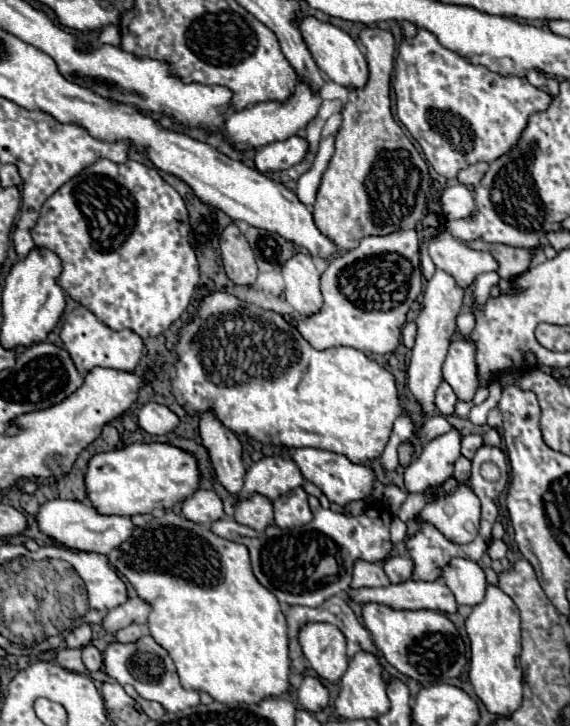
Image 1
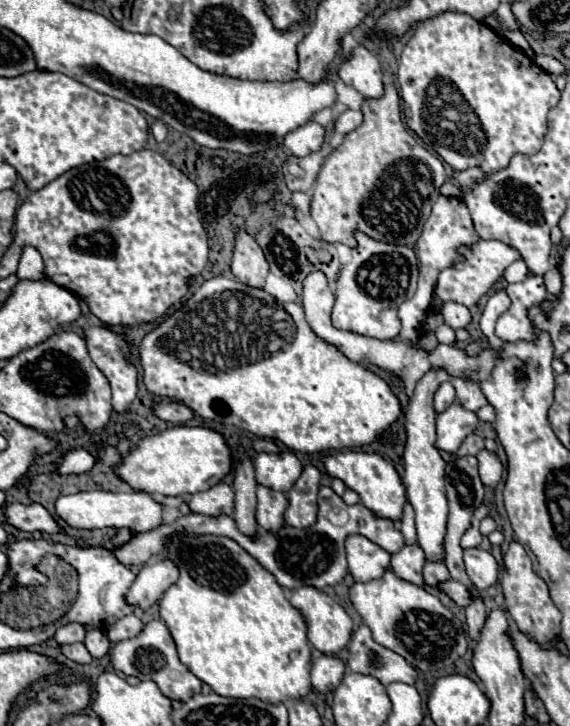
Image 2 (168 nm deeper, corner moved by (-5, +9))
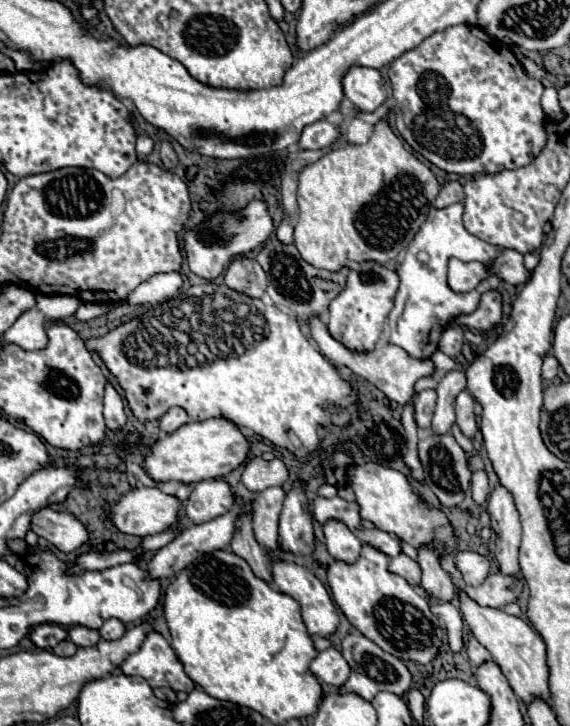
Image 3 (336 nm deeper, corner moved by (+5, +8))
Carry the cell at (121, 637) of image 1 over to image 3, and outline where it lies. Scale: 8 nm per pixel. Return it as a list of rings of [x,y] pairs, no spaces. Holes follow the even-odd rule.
[[[105,620],[105,624],[99,628],[99,634],[103,640],[119,640],[125,634],[125,624],[121,620]]]

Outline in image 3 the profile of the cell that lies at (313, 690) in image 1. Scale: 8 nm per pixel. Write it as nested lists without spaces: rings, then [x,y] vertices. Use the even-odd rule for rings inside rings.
[[[327,648],[311,662],[311,672],[329,686],[341,686],[347,682],[351,668],[339,650]]]

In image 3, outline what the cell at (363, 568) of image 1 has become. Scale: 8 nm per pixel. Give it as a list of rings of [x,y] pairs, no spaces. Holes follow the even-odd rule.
[[[327,520],[323,524],[325,544],[333,558],[343,562],[355,562],[361,552],[361,540],[341,522],[341,520]]]

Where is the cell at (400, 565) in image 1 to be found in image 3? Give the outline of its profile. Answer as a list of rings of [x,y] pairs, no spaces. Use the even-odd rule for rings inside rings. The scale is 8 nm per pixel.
[[[399,554],[399,556],[391,558],[389,560],[389,570],[393,574],[403,576],[413,588],[417,588],[419,582],[421,582],[421,568],[419,568],[419,564],[415,560],[411,560],[409,556],[405,556],[405,554]]]

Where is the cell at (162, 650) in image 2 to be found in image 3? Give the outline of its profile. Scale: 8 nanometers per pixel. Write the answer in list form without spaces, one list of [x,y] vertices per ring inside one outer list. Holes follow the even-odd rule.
[[[159,632],[147,634],[147,638],[145,638],[143,646],[139,648],[139,652],[131,654],[131,656],[123,662],[121,670],[123,670],[125,674],[129,674],[129,676],[137,674],[137,676],[145,678],[151,688],[171,688],[171,690],[175,690],[175,692],[191,692],[191,690],[195,688],[193,680],[183,672],[183,664],[179,662],[177,654],[173,652],[173,648],[169,646],[169,642],[167,642]]]

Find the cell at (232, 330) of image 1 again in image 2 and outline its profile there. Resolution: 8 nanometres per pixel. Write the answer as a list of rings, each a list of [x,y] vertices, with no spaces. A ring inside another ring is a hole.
[[[213,277],[213,279],[205,281],[173,315],[169,315],[157,329],[153,329],[143,339],[139,353],[141,353],[141,365],[143,365],[143,381],[153,395],[181,401],[189,409],[193,409],[197,415],[201,415],[203,419],[213,419],[217,423],[231,423],[231,425],[241,427],[241,429],[245,429],[257,437],[263,437],[263,439],[279,439],[281,443],[285,443],[293,451],[323,453],[323,451],[333,451],[333,449],[363,447],[363,445],[373,443],[401,415],[399,399],[393,395],[387,381],[383,377],[375,375],[363,363],[355,363],[355,361],[347,359],[335,345],[319,339],[311,331],[309,323],[305,321],[301,303],[279,303],[263,289],[247,287],[245,283],[229,279],[229,277]]]

